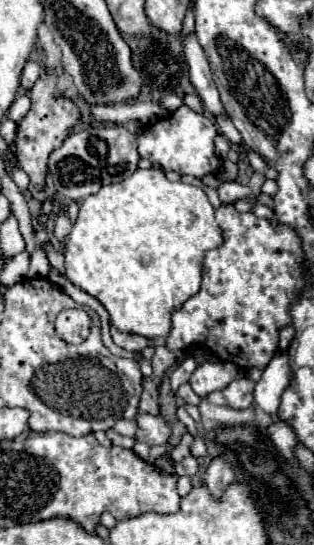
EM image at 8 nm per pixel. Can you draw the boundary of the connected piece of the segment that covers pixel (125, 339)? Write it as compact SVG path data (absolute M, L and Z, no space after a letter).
M110 324L110 334L112 334L114 344L122 346L128 352L140 352L146 346L156 346L156 340L150 340L150 338L144 338L144 336L136 336L136 334L124 334L124 332L116 330L112 324Z

